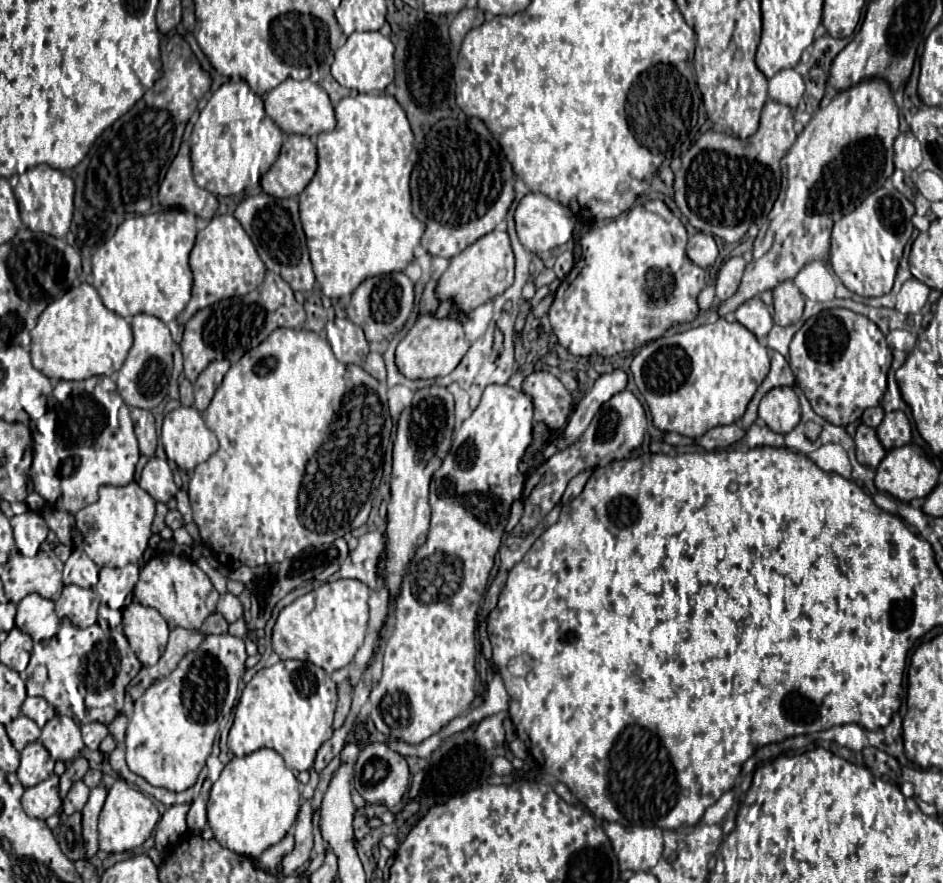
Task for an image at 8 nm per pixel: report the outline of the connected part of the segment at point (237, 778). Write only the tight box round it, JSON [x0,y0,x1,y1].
[207,749,301,859]

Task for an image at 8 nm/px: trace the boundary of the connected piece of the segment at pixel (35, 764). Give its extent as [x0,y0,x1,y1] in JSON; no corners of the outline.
[17,741,55,787]

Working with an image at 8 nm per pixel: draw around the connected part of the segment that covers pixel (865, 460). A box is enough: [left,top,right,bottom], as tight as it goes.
[853,425,887,469]

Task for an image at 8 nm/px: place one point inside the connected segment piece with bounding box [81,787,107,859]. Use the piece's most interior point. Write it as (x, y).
(91, 811)

